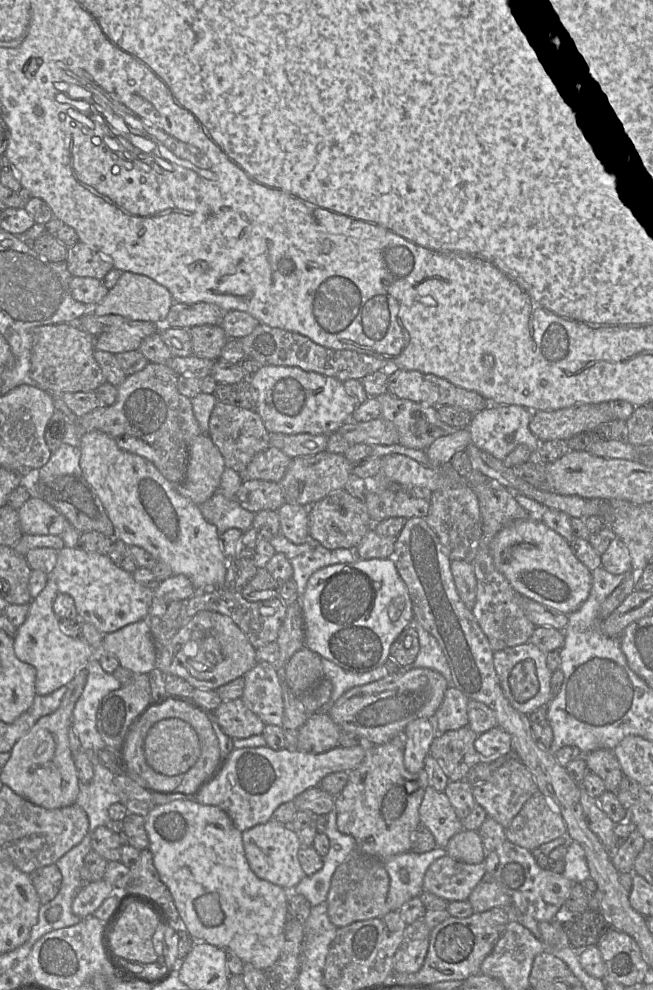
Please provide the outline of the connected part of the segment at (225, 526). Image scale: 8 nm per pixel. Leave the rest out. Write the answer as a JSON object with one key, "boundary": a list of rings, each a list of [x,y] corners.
{"boundary":[[[218,491],[199,507],[204,518],[215,525],[220,534],[231,528],[245,532],[252,527],[255,517],[255,513],[244,509],[236,500],[227,499]]]}

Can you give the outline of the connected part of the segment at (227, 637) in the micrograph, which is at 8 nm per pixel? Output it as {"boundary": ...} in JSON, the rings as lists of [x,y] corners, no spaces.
{"boundary":[[[214,611],[195,614],[157,653],[157,667],[164,674],[179,676],[194,688],[212,690],[243,676],[256,663],[256,649],[245,633],[230,617]]]}

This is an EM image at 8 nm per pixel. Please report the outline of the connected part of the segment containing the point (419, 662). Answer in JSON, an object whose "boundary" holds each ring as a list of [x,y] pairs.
{"boundary":[[[413,615],[413,625],[415,626],[418,632],[418,641],[419,641],[419,652],[417,657],[415,658],[414,662],[406,668],[429,668],[439,672],[447,681],[449,687],[454,686],[452,681],[452,675],[447,664],[445,655],[439,646],[437,640],[428,633],[421,625],[415,623],[414,615]]]}

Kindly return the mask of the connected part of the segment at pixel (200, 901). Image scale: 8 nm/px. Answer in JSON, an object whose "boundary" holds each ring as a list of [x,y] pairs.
{"boundary":[[[194,797],[156,805],[145,818],[149,850],[160,880],[168,888],[179,915],[179,925],[196,942],[230,949],[243,963],[267,971],[279,959],[288,921],[291,891],[258,878],[249,867],[244,853],[242,832],[221,808],[198,803]]]}

